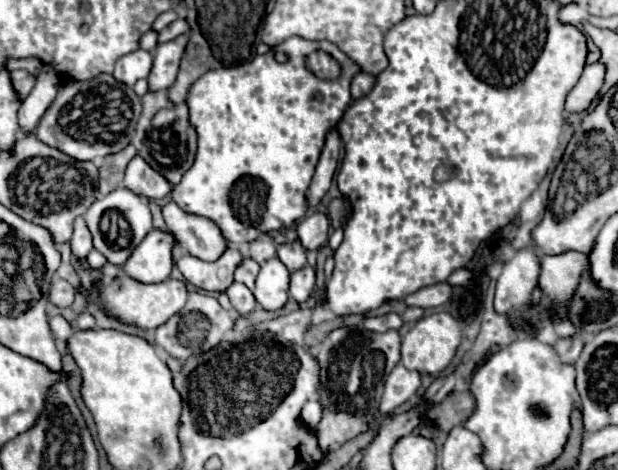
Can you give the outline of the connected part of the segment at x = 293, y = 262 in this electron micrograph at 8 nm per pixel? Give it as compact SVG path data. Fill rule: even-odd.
M286 242L278 246L278 258L280 262L288 268L288 272L296 272L300 268L306 266L306 250L302 248L302 244L296 242Z

